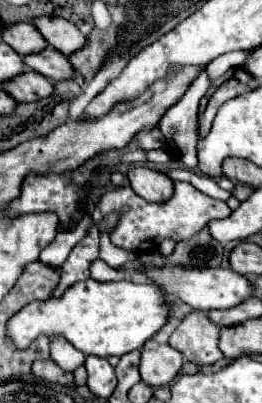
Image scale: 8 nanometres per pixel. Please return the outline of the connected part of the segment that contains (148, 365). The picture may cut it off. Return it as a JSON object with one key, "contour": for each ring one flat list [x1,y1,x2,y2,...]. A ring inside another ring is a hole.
{"contour":[[149,339,143,345,139,373,147,385,151,385,151,387,169,385,175,379,175,375,179,373,181,365,183,365,183,357,171,345,167,345,167,343,163,345,153,339]]}

